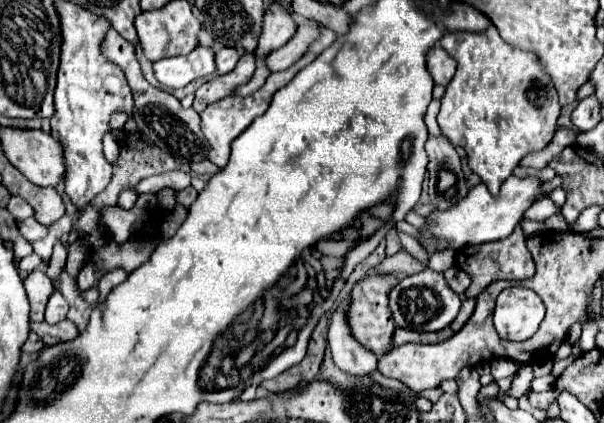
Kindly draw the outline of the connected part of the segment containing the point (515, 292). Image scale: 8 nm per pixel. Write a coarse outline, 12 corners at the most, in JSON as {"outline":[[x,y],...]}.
{"outline":[[525,287],[497,297],[495,329],[525,341],[541,325],[545,305]]}

